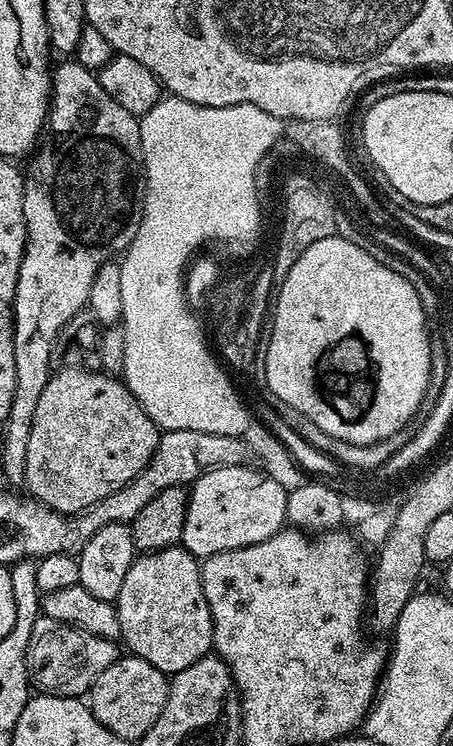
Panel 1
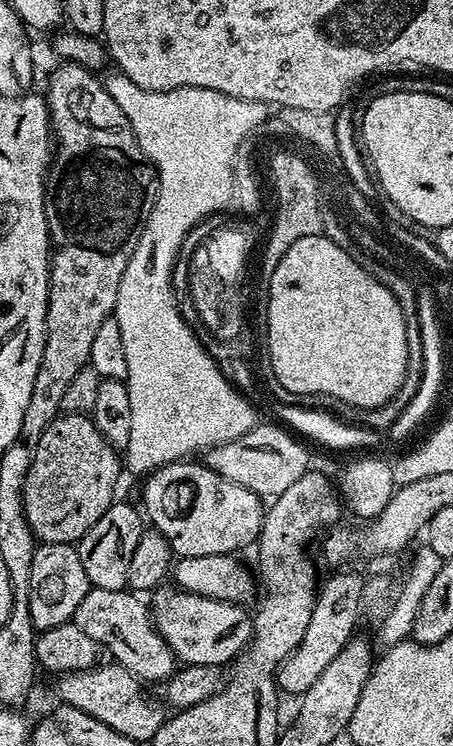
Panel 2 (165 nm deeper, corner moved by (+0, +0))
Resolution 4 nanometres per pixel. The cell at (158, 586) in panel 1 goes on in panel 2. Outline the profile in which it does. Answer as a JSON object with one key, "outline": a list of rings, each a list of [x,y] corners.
{"outline":[[[161,586],[151,593],[150,611],[158,634],[166,646],[170,646],[177,661],[184,664],[231,665],[248,647],[254,635],[253,617],[224,600],[211,600],[209,596],[185,592],[179,586],[168,587]]]}

